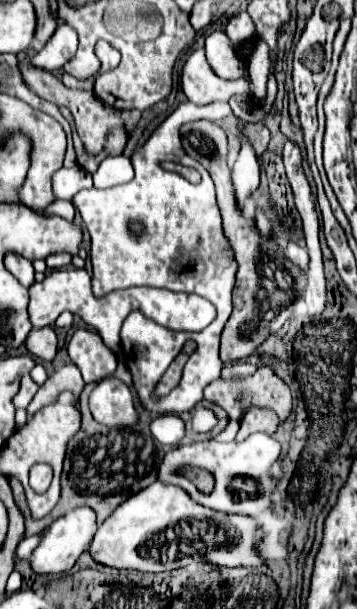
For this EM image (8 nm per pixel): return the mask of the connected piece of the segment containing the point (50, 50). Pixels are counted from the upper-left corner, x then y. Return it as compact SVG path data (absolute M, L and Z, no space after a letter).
M58 24L54 36L46 42L46 46L32 58L32 64L44 70L60 70L76 52L78 36L68 24Z

